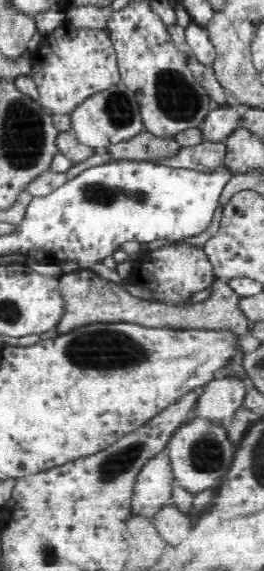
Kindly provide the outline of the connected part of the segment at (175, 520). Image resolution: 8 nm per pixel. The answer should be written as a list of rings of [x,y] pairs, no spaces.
[[[166,504],[153,517],[153,525],[155,529],[159,529],[159,533],[163,533],[163,539],[171,545],[177,545],[187,537],[189,529],[191,529],[191,521],[187,514],[175,506]]]

